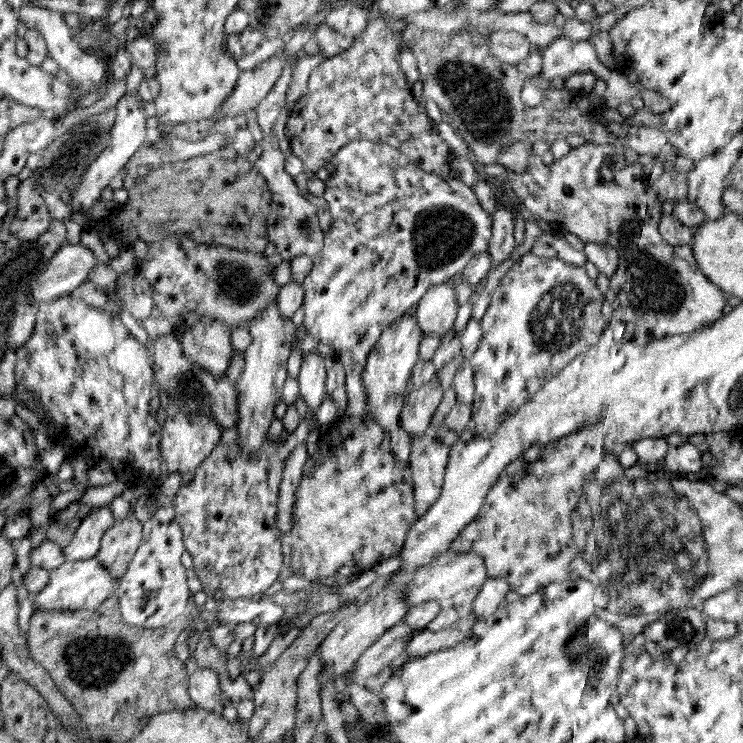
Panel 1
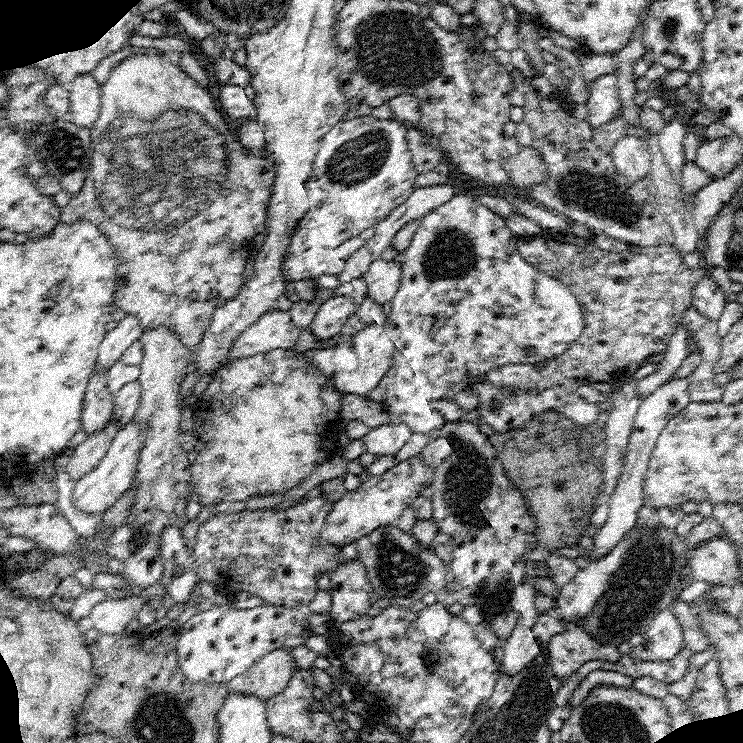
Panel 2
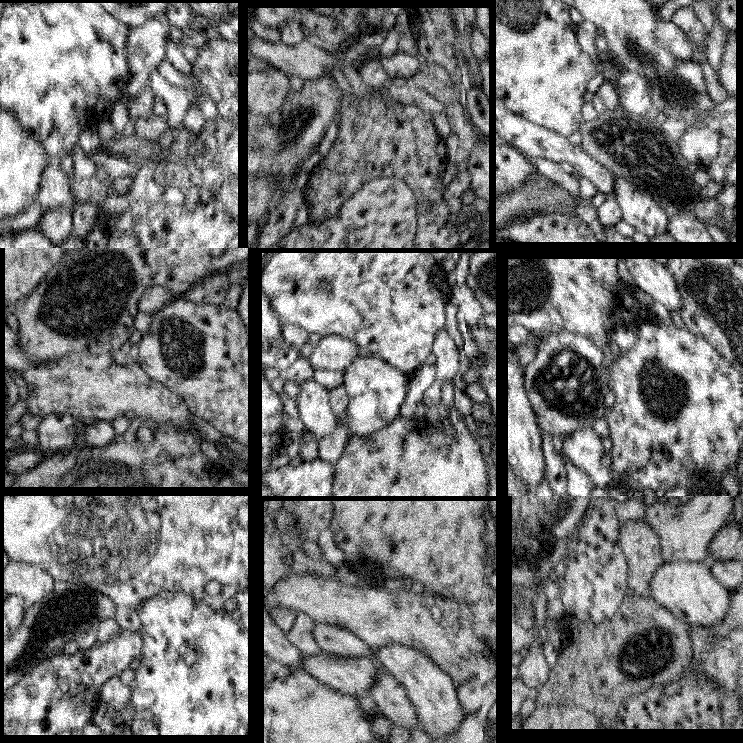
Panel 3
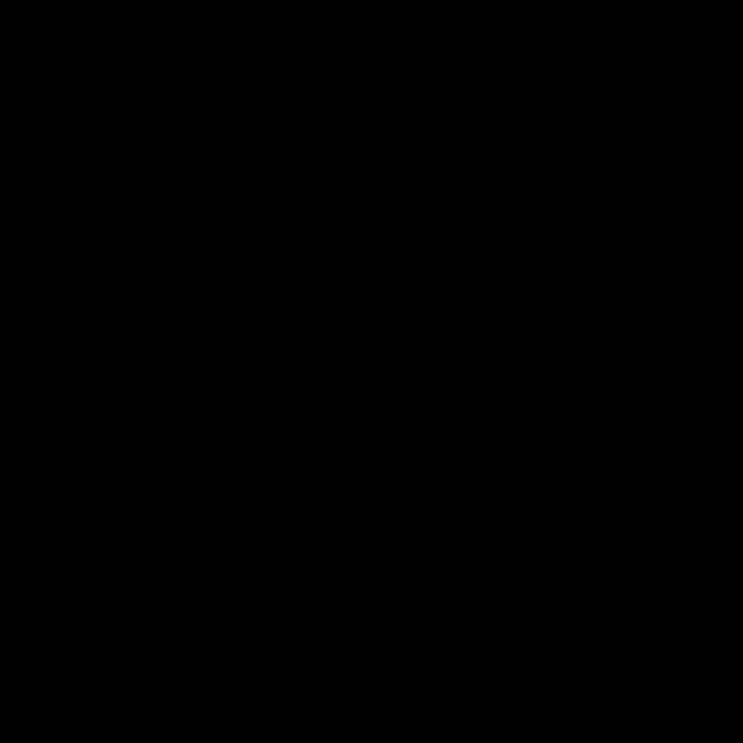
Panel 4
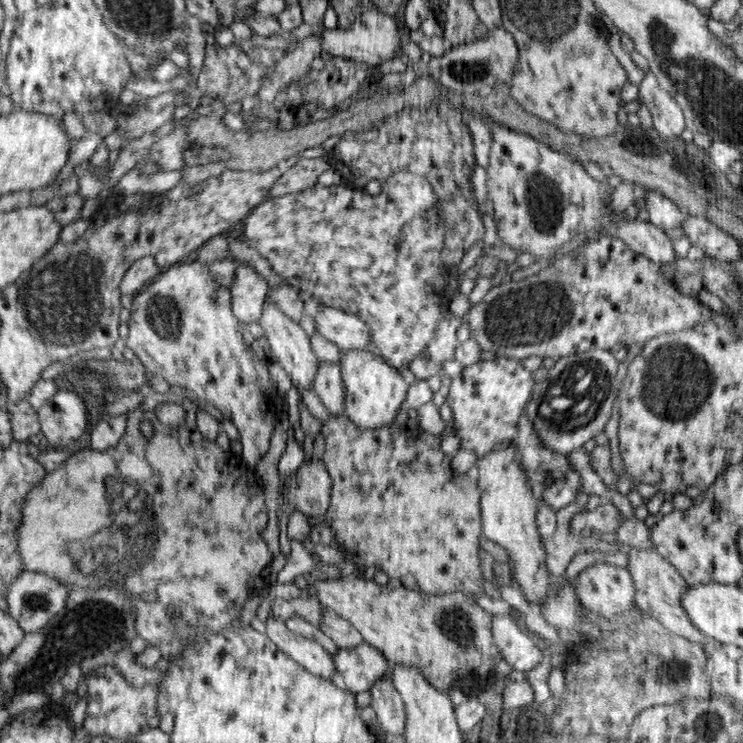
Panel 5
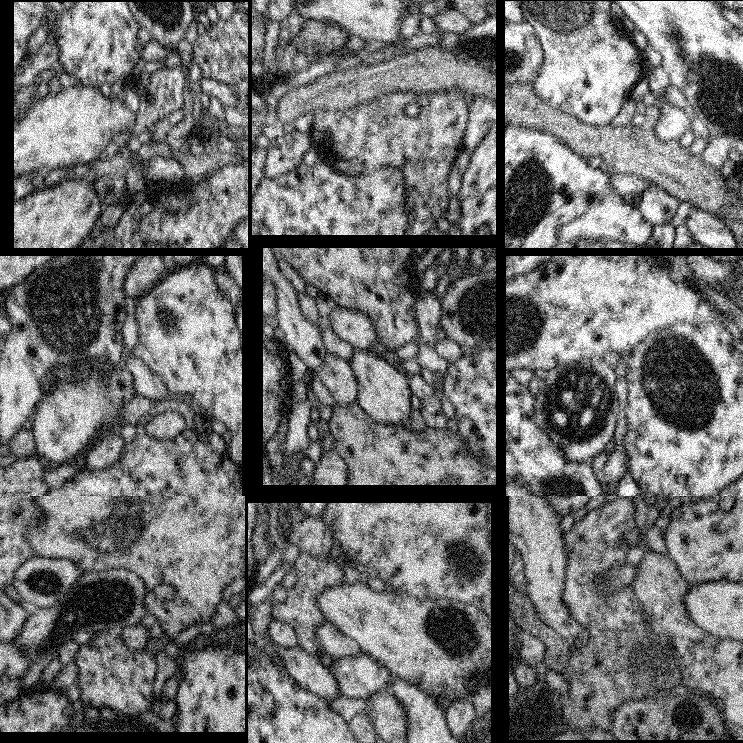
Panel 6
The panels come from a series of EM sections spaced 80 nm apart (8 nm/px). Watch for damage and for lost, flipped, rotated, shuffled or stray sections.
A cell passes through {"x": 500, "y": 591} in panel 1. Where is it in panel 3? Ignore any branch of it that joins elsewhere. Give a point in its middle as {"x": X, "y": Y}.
{"x": 271, "y": 639}

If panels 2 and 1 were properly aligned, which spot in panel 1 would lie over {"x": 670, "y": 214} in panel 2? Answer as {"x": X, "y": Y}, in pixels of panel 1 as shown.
{"x": 435, "y": 27}

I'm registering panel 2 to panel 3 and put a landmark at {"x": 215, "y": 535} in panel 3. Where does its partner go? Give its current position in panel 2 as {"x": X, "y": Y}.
{"x": 183, "y": 279}

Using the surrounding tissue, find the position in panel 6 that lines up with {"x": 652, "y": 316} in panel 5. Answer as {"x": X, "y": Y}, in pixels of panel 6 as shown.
{"x": 639, "y": 315}

